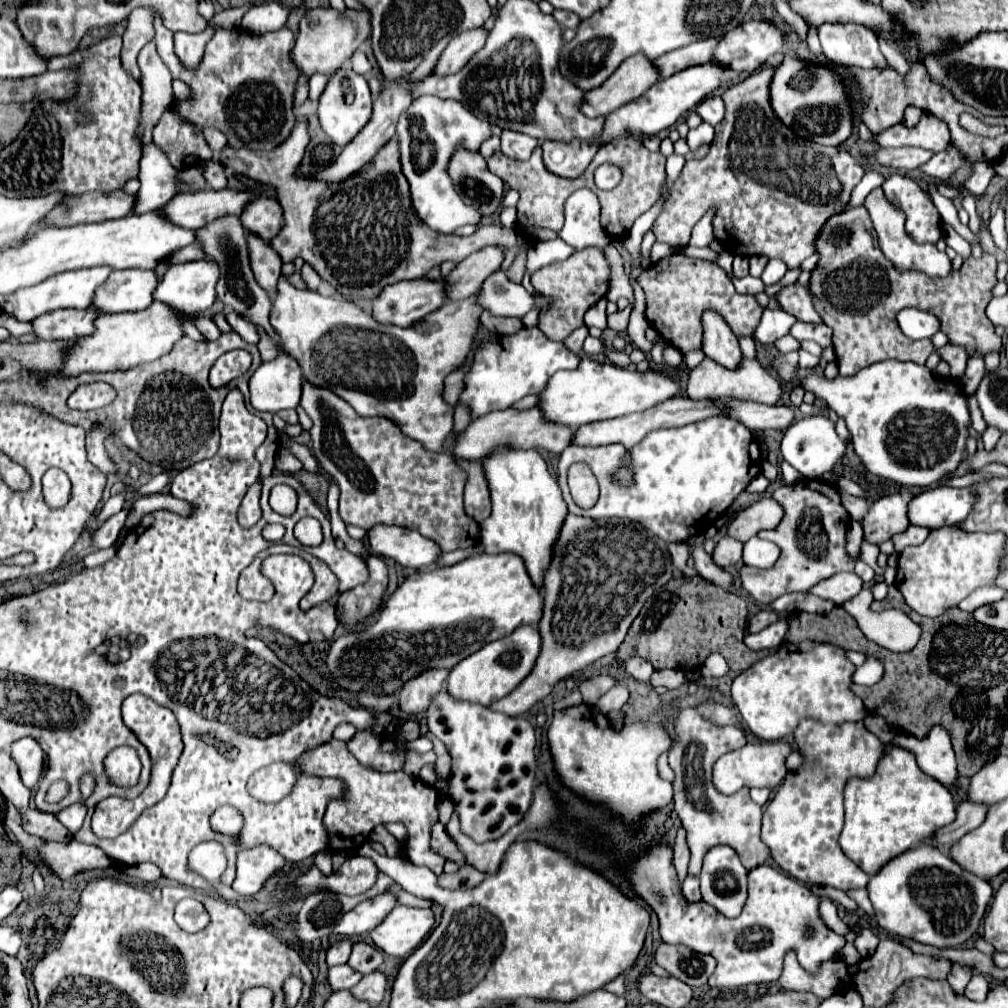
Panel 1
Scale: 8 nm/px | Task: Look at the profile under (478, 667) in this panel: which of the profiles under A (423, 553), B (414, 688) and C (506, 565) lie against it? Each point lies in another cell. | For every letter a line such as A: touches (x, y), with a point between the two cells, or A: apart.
A: apart
B: touches (446, 679)
C: touches (491, 641)

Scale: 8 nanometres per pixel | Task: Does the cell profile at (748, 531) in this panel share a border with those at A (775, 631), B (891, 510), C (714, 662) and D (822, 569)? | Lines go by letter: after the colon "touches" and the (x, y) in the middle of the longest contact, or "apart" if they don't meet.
A: apart
B: apart
C: apart
D: touches (781, 518)

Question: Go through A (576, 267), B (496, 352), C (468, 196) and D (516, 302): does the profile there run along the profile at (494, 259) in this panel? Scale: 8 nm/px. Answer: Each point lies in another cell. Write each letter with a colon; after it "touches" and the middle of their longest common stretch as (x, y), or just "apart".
A: apart
B: apart
C: apart
D: touches (487, 278)

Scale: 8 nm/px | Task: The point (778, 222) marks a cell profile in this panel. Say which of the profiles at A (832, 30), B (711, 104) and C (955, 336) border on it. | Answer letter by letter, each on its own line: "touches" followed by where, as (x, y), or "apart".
A: apart
B: touches (724, 110)
C: touches (822, 225)

